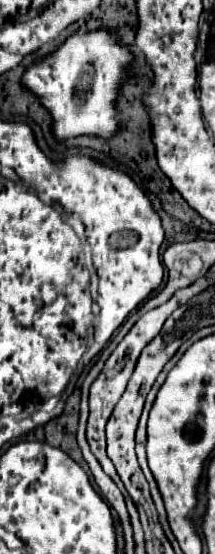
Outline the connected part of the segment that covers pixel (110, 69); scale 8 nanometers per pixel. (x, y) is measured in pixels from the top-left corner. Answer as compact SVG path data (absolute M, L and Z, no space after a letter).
M89 32L87 36L71 36L47 60L27 68L23 82L33 90L55 118L53 132L57 138L73 138L79 134L97 134L109 138L117 128L117 88L127 80L131 54L117 44L113 32Z

